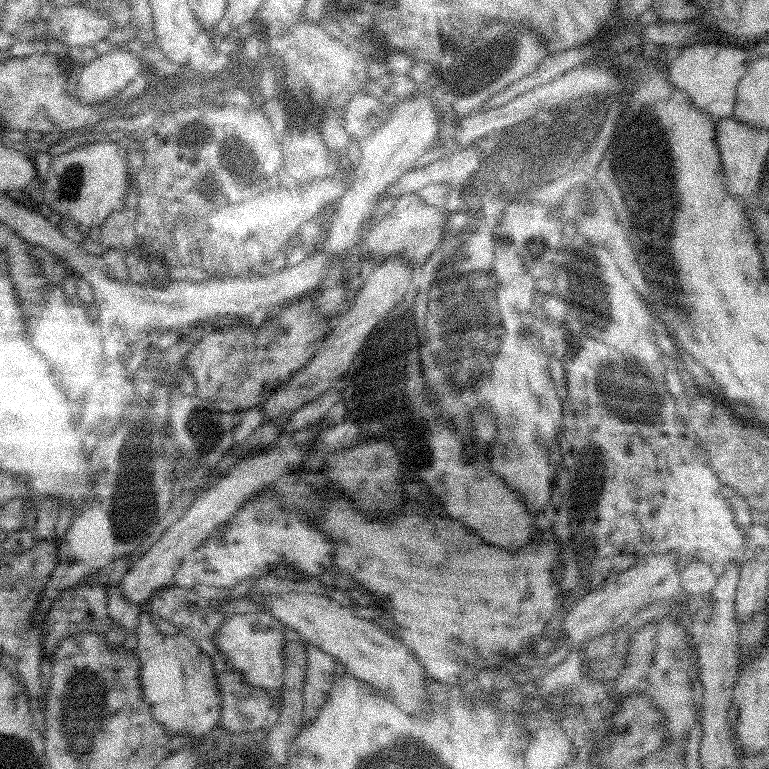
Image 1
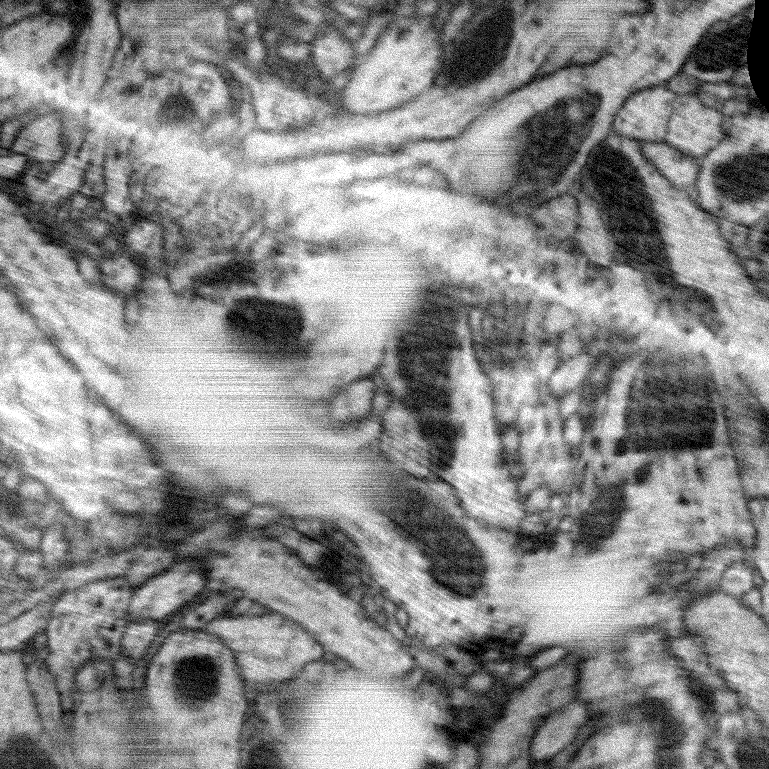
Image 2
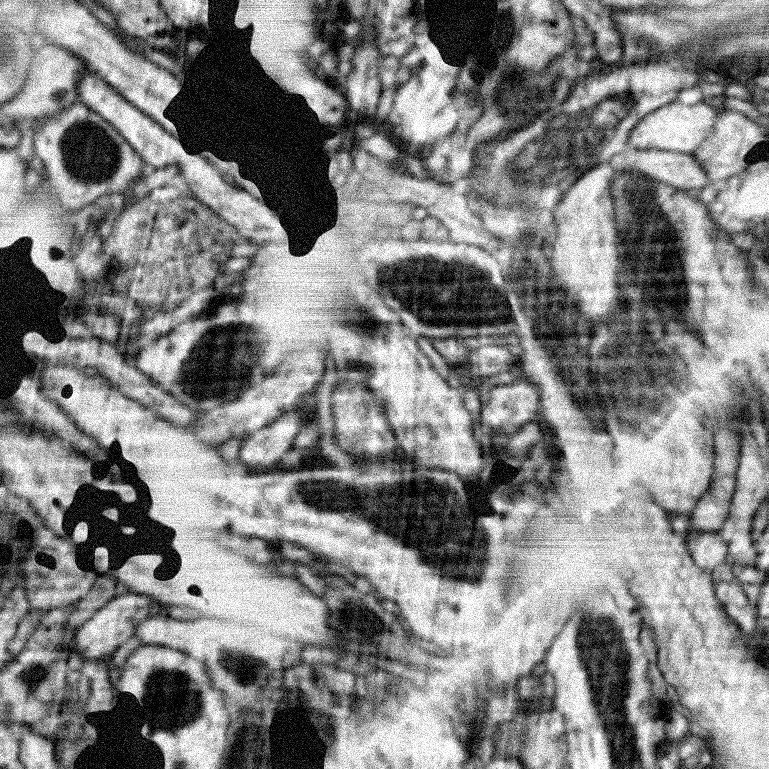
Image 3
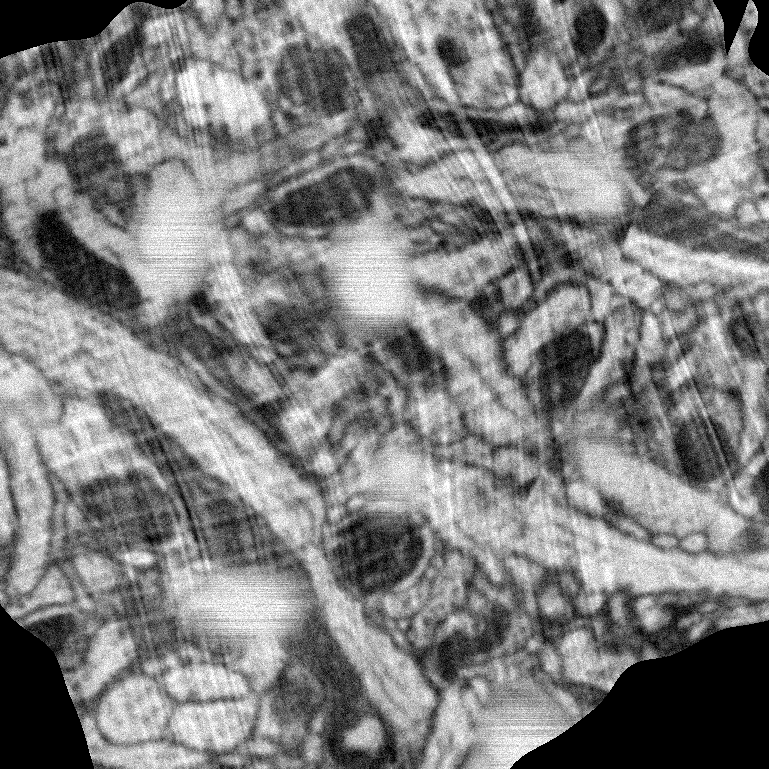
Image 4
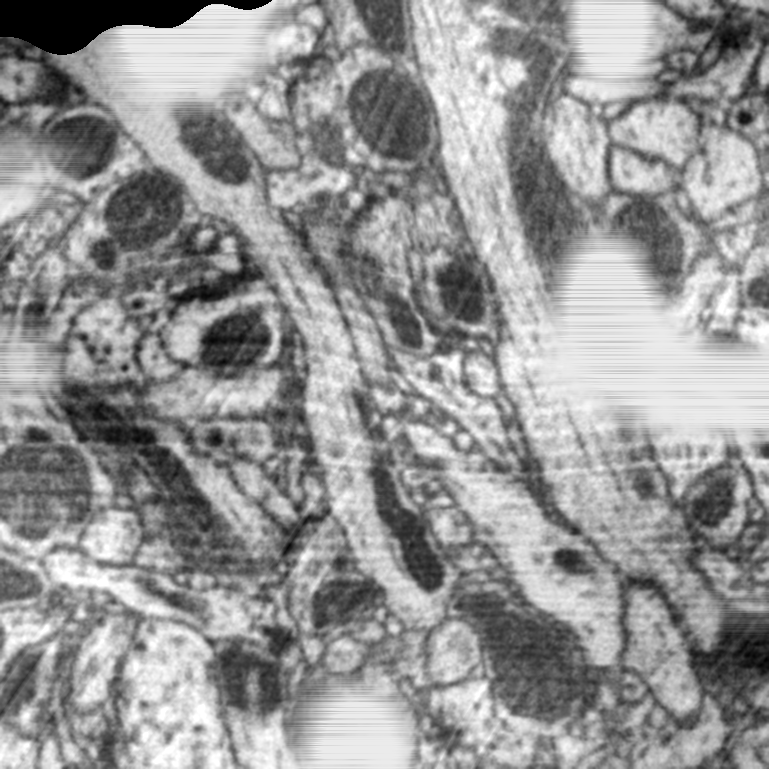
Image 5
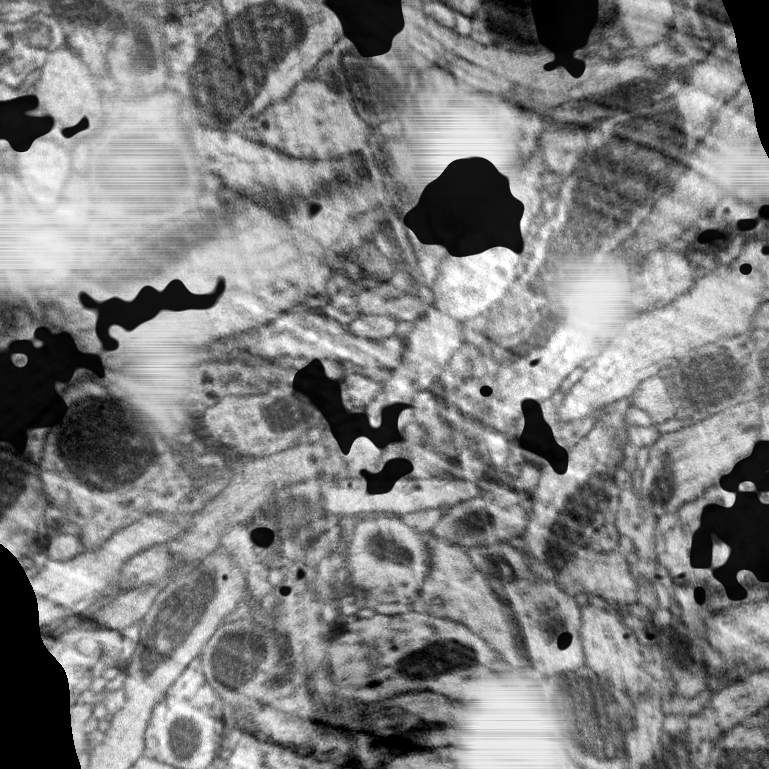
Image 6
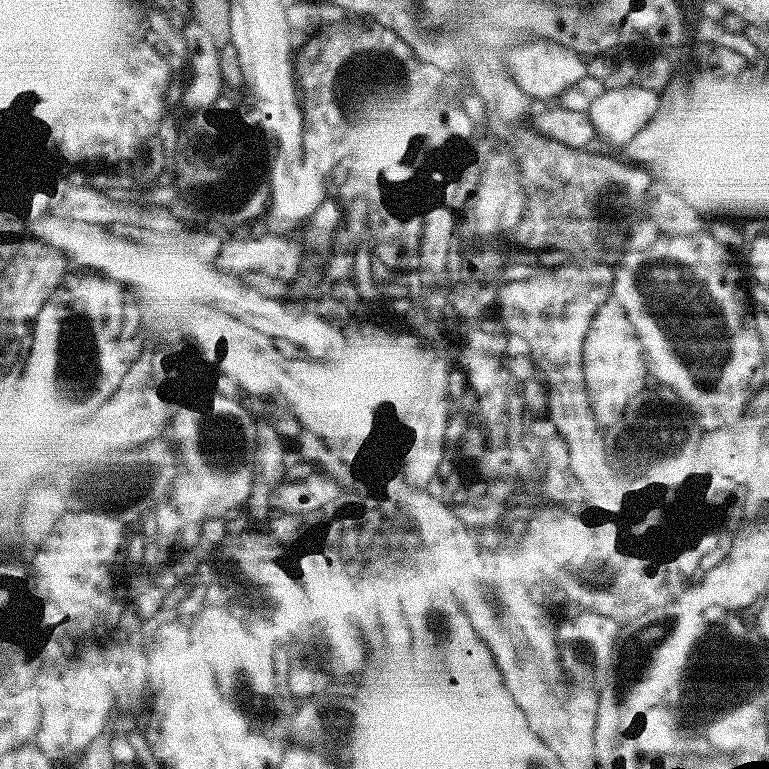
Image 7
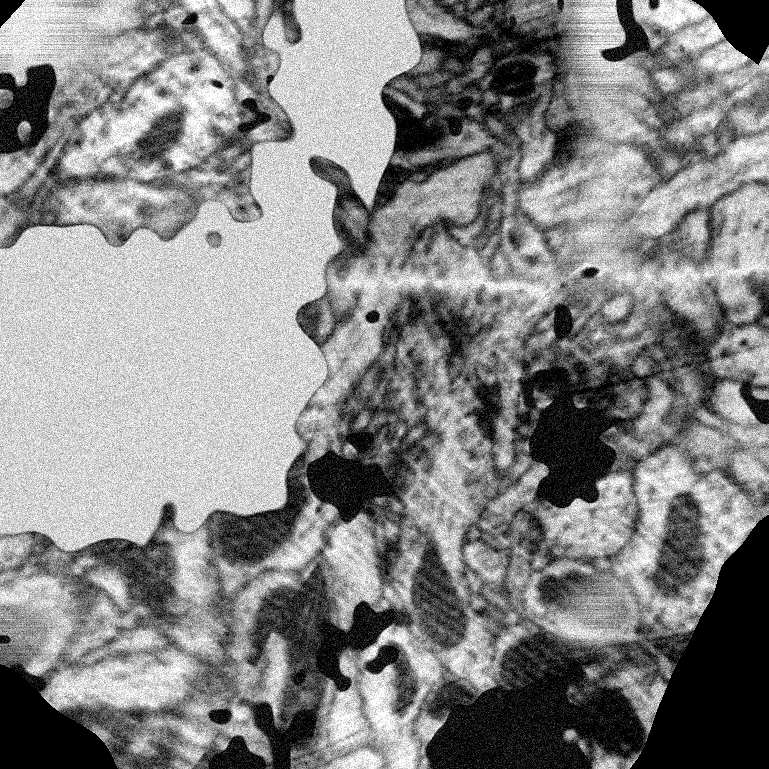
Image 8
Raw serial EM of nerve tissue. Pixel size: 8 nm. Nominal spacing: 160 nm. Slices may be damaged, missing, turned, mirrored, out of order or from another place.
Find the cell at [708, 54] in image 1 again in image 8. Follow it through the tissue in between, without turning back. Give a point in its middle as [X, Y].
[760, 357]

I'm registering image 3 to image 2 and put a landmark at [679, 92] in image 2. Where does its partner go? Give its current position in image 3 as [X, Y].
[724, 105]

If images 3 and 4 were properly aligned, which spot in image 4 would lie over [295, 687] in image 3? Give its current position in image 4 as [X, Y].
[346, 107]

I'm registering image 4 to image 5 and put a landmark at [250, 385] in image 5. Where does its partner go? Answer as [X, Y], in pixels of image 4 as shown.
[549, 325]

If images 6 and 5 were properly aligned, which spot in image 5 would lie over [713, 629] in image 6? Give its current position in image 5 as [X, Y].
[101, 651]

